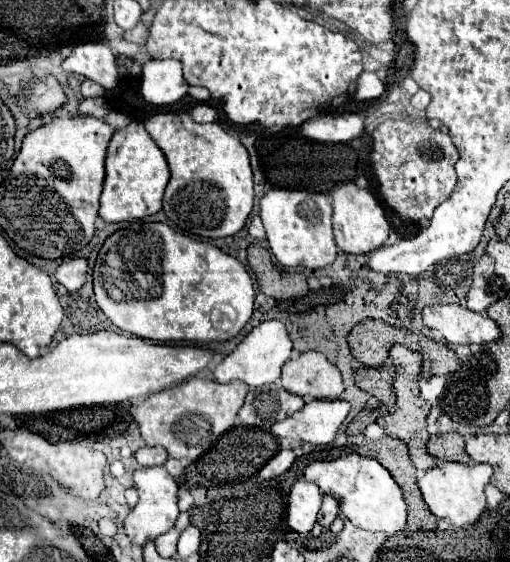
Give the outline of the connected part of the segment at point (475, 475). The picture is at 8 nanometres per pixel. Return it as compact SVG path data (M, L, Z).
M439 460L435 468L427 472L419 472L419 488L423 494L423 500L427 502L429 510L437 518L447 518L455 526L471 526L477 522L477 518L485 512L485 484L493 476L493 468L489 464L459 464L459 462L443 462Z

